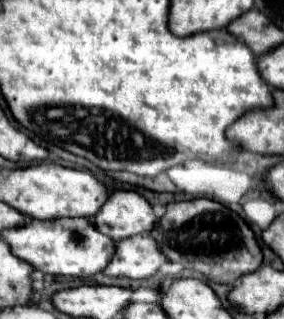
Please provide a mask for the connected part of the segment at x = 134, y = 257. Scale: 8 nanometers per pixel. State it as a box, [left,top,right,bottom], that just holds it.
[103,234,167,280]

